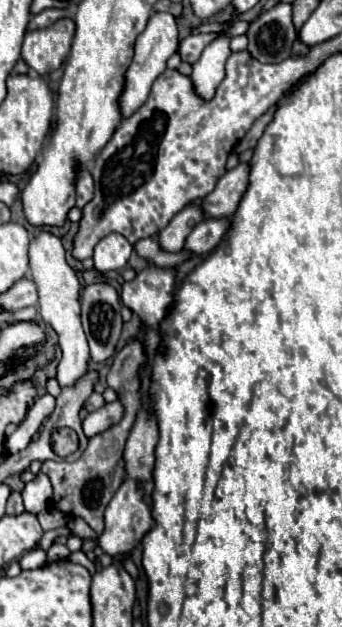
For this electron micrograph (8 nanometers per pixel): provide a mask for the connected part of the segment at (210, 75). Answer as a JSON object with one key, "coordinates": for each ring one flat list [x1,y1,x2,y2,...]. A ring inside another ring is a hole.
{"coordinates":[[219,36,203,50,201,58,193,64,191,78,193,78,195,90,205,100,209,100,215,94,215,88,221,84,223,72,225,72,225,62,227,62,229,54,231,54,229,38]]}

